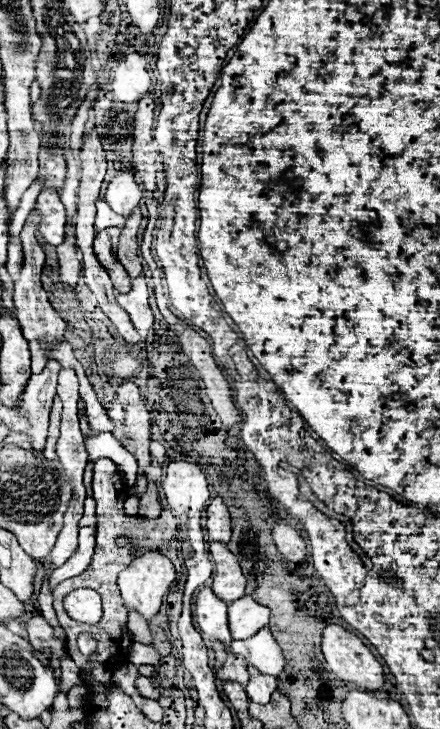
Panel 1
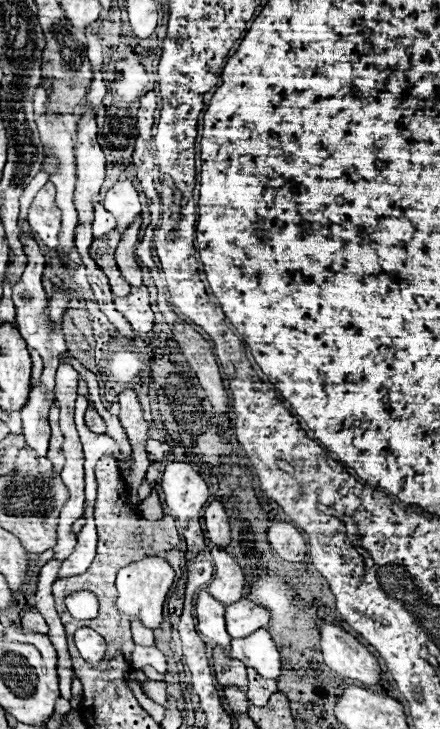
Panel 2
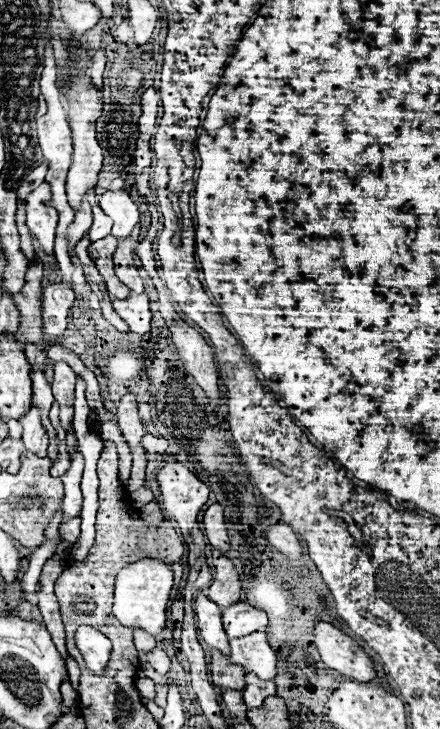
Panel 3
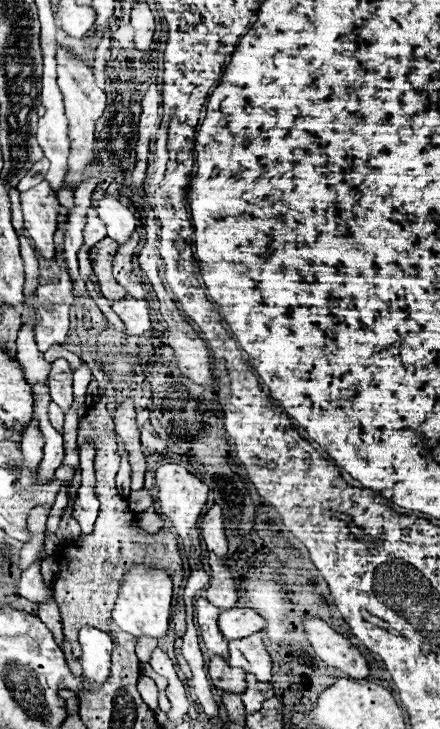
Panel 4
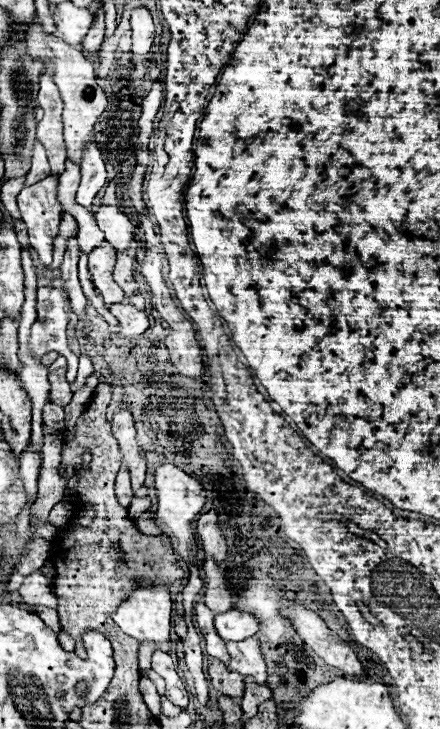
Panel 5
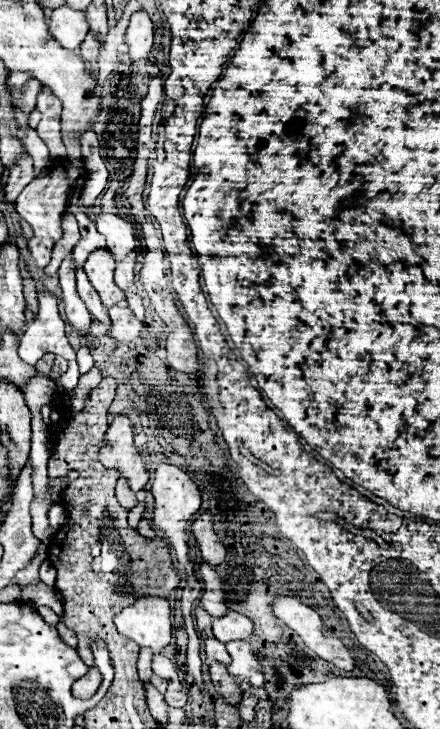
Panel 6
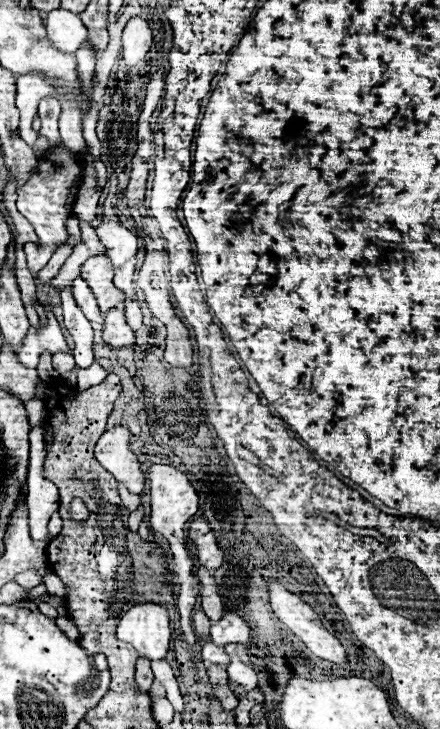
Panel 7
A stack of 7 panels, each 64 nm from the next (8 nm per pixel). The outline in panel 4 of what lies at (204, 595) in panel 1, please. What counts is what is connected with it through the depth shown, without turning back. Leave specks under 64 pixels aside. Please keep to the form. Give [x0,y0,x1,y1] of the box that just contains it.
[196,598,228,658]

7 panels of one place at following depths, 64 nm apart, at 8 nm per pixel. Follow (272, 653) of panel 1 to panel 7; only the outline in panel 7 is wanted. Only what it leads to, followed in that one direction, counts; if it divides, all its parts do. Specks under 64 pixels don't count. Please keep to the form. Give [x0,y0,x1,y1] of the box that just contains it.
[224,644,258,690]

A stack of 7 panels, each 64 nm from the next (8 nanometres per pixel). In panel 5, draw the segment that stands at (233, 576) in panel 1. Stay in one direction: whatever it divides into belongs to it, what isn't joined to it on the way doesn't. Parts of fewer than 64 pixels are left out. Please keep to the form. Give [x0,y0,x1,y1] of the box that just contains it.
[204,558,232,614]

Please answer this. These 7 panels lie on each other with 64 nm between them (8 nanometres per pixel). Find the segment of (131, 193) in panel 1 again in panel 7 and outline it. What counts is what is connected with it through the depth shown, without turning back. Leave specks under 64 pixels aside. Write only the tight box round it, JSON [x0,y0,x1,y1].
[96,220,138,266]

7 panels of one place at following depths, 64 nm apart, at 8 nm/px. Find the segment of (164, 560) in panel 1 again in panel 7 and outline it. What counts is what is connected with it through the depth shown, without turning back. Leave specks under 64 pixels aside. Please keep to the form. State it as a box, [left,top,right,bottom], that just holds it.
[116,602,170,660]

